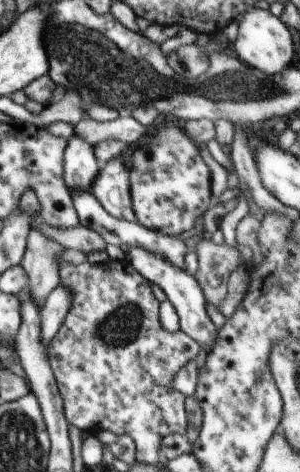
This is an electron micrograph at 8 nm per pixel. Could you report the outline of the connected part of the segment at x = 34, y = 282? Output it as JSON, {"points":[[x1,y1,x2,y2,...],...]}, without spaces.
{"points":[[31,228,21,267,28,277,28,292,31,297,39,305,39,309,43,304,37,300,47,297,56,287,59,287,59,258,64,254,65,248,59,245,55,240,49,239,48,236,42,234,37,228]]}

